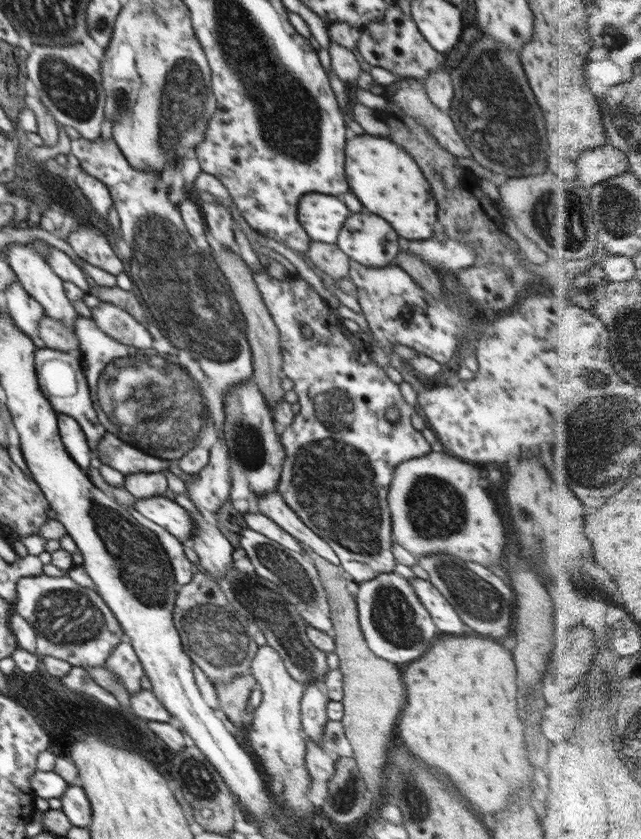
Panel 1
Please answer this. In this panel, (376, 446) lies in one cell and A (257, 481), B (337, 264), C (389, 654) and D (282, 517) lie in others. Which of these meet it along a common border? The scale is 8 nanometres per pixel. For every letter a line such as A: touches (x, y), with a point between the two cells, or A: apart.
A: touches (284, 454)
B: apart
C: touches (376, 576)
D: touches (306, 525)

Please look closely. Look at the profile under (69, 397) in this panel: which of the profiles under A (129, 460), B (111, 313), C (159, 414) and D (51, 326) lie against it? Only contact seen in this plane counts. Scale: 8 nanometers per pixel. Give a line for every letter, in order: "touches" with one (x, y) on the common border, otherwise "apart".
A: touches (97, 443)
B: apart
C: touches (89, 392)
D: touches (59, 349)

